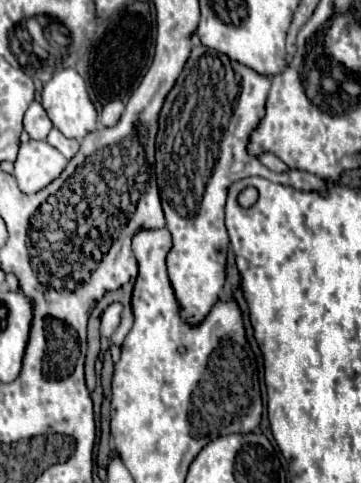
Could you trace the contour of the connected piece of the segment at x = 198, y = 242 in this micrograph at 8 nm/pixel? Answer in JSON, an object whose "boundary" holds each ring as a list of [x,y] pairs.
{"boundary":[[[199,45],[193,47],[181,77],[177,79],[173,91],[165,99],[165,107],[161,109],[155,171],[157,171],[157,183],[159,183],[167,229],[173,237],[173,247],[167,253],[167,273],[179,303],[179,317],[189,327],[199,325],[209,315],[209,311],[219,299],[219,291],[223,289],[227,247],[229,247],[229,235],[225,229],[225,201],[227,201],[227,191],[235,181],[259,175],[273,183],[291,185],[301,191],[319,189],[319,193],[325,195],[325,181],[321,177],[315,177],[305,171],[273,173],[265,165],[261,165],[261,161],[255,155],[247,153],[249,137],[265,117],[265,103],[267,103],[269,89],[271,89],[269,75],[261,75],[257,71],[235,73],[227,55],[221,55],[215,49]]]}

